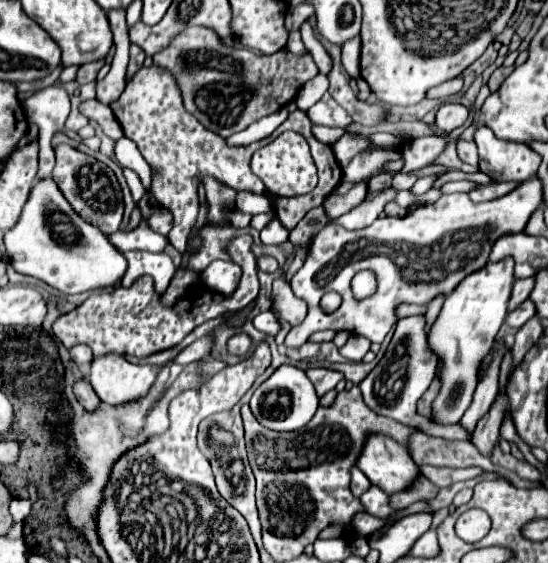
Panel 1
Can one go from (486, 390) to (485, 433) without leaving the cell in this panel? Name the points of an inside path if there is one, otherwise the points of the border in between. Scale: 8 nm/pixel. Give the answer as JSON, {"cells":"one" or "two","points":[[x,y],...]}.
{"cells":"two","points":[[470,438],[474,430],[476,430],[478,422],[485,418],[486,414],[489,414],[490,408],[492,408],[496,398],[499,396]]}

